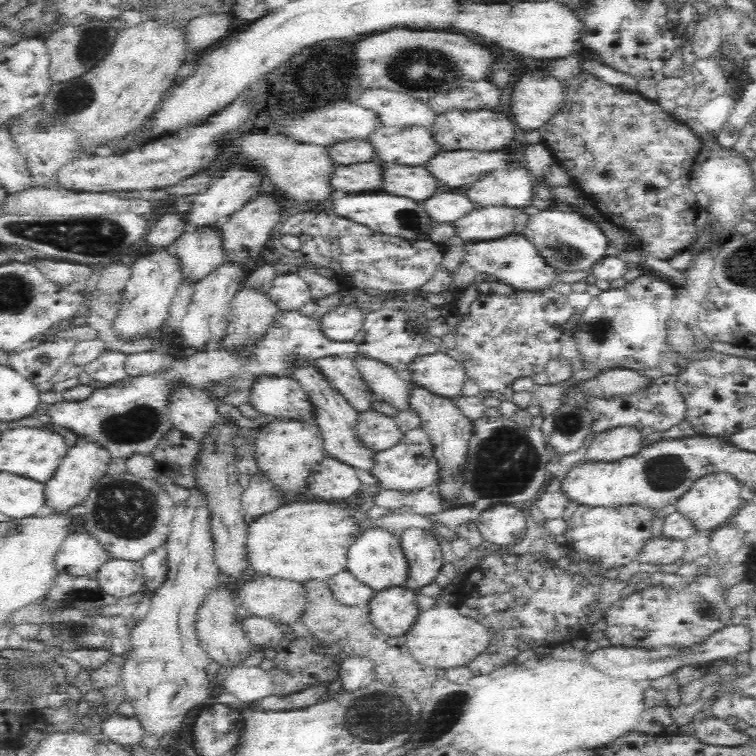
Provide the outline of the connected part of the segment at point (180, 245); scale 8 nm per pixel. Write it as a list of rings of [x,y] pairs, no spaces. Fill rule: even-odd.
[[[217,228],[185,232],[167,250],[168,255],[172,255],[180,267],[178,284],[194,286],[224,263],[220,237],[216,230]]]

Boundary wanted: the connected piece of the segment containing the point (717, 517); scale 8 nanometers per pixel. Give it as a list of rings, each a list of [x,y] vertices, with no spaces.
[[[708,472],[685,492],[674,505],[675,510],[690,518],[700,532],[712,531],[717,527],[738,519],[743,501],[741,490],[743,484],[731,472]]]

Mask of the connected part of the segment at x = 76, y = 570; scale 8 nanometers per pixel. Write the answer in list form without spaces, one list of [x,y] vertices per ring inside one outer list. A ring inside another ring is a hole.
[[[81,527],[65,538],[55,559],[60,573],[88,577],[96,575],[111,556],[92,533]]]

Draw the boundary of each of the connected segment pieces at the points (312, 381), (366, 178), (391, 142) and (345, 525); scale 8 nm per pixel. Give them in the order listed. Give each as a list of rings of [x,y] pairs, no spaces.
[[[300,363],[299,367],[296,367],[292,373],[292,377],[298,380],[299,383],[311,393],[311,399],[318,412],[315,424],[320,429],[325,452],[340,462],[348,464],[353,469],[359,471],[366,484],[372,485],[371,475],[375,471],[377,463],[375,459],[376,452],[365,446],[359,439],[359,436],[356,436],[354,428],[357,426],[359,414],[352,410],[352,407],[349,406],[342,395],[339,395],[336,391],[326,386],[326,382],[318,377],[318,373],[316,373],[314,368],[310,367],[308,363]]]
[[[377,162],[336,165],[328,174],[328,187],[334,194],[356,194],[380,190],[381,170]]]
[[[431,126],[390,127],[388,129],[374,130],[369,136],[378,146],[377,159],[393,164],[405,166],[422,165],[425,161],[430,160],[436,152],[441,150],[440,145],[434,140]]]
[[[294,502],[278,508],[250,526],[248,554],[252,568],[266,576],[288,578],[295,582],[312,578],[328,580],[334,574],[345,571],[347,552],[366,530],[352,514],[358,514],[358,520],[362,520],[360,514],[368,513],[365,508],[350,510],[348,506],[328,502]]]

